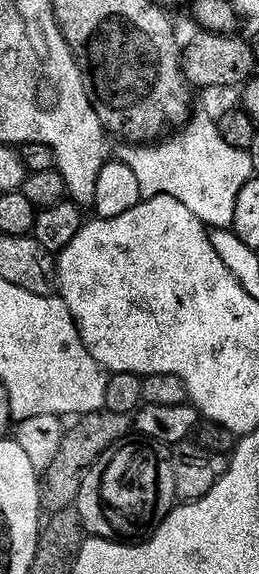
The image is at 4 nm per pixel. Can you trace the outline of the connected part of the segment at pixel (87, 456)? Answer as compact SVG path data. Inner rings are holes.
M107 409L85 415L78 425L67 428L62 449L54 461L54 465L42 479L42 507L45 512L55 513L73 506L79 497L84 478L96 462L116 442L122 442L133 434L134 423L122 413L114 413Z

